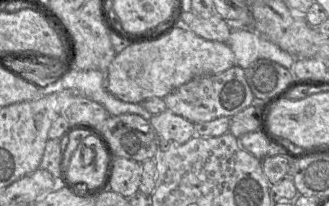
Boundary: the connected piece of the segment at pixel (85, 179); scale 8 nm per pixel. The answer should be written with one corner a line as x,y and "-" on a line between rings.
90,134
73,152
69,164
64,165
64,178
73,186
93,190
103,180
106,153
100,141

